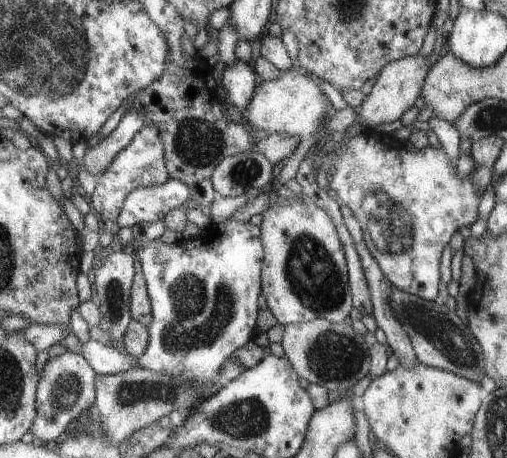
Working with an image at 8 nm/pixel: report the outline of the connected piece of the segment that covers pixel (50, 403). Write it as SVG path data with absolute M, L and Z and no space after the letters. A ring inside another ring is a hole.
M55 350L43 369L42 380L38 387L38 416L33 426L34 434L42 441L57 441L67 433L69 425L79 419L85 411L95 409L98 401L98 371L92 363L76 351Z

